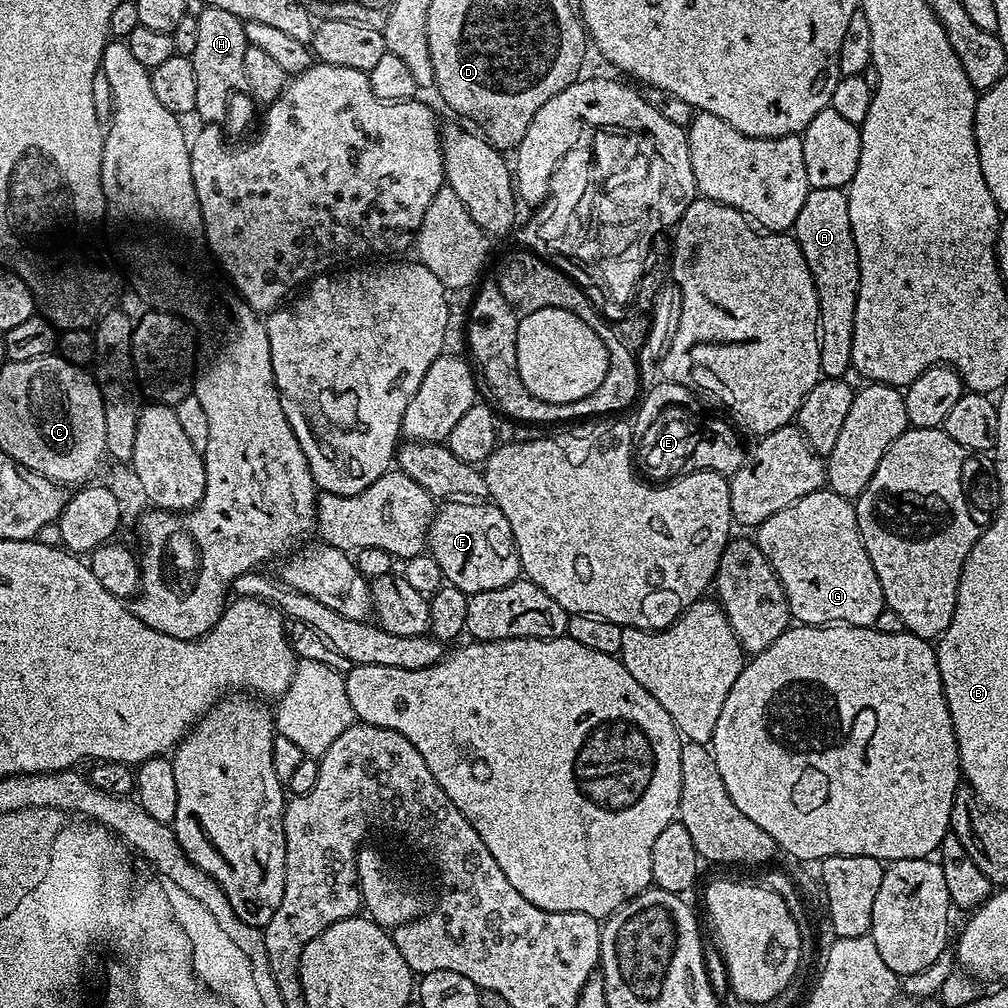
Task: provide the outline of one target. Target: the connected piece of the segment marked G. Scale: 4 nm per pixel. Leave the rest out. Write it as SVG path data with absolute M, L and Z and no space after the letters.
M831 490L806 494L758 526L754 539L772 563L788 599L793 621L801 625L870 628L885 608L882 586L858 530L856 506Z

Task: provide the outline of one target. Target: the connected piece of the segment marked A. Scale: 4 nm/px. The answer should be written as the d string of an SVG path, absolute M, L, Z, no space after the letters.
M842 188L811 189L796 219L794 238L810 266L820 303L820 371L828 378L847 377L852 368L854 314L860 285L860 263L850 230L847 191Z

